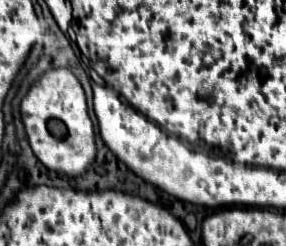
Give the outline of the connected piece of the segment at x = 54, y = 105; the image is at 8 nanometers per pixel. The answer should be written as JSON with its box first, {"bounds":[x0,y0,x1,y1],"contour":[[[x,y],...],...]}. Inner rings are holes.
{"bounds":[21,67,95,175],"contour":[[[51,67],[41,77],[37,77],[21,101],[21,121],[29,145],[37,159],[53,171],[63,171],[65,175],[81,175],[95,159],[95,133],[89,113],[85,109],[85,93],[79,79],[65,67]],[[49,119],[61,119],[67,125],[67,137],[55,139],[49,129]]]}

